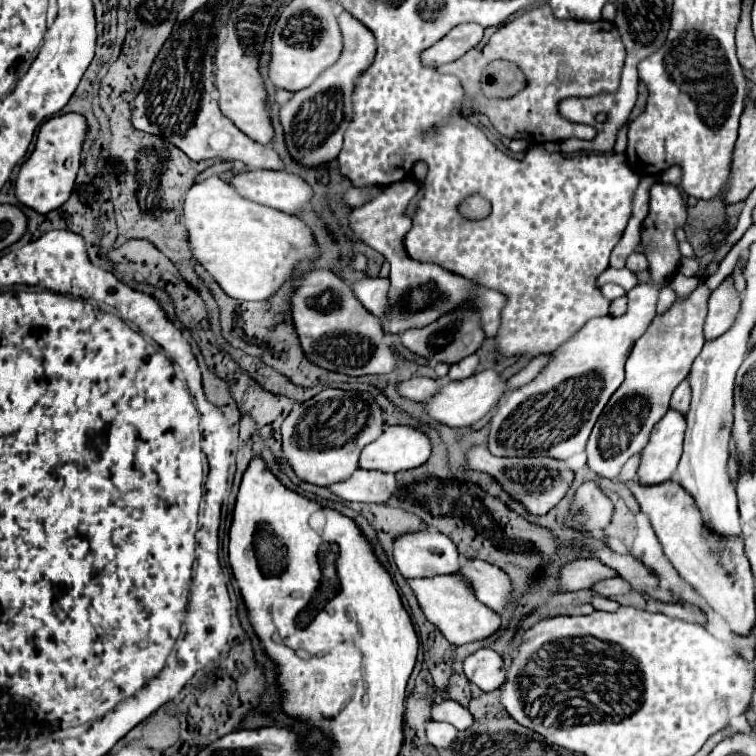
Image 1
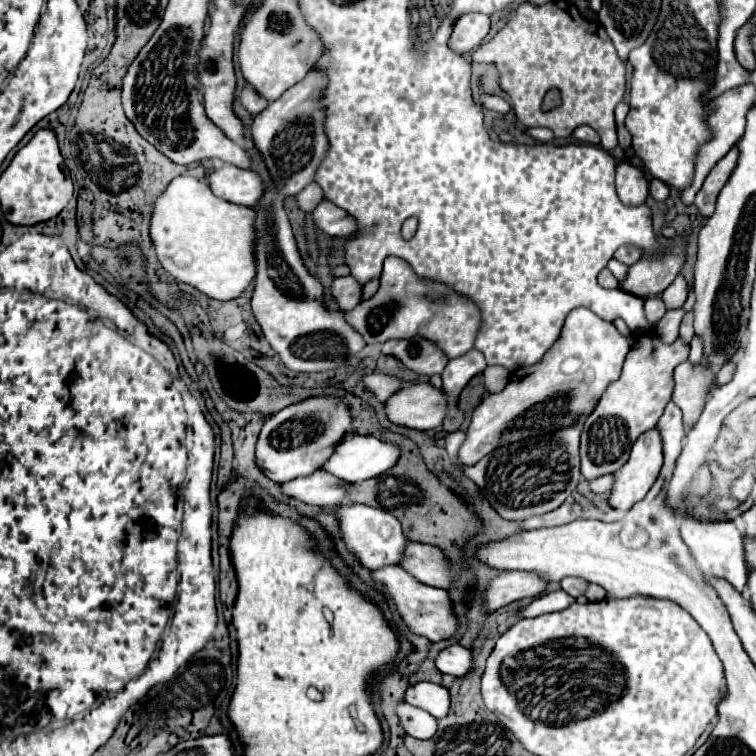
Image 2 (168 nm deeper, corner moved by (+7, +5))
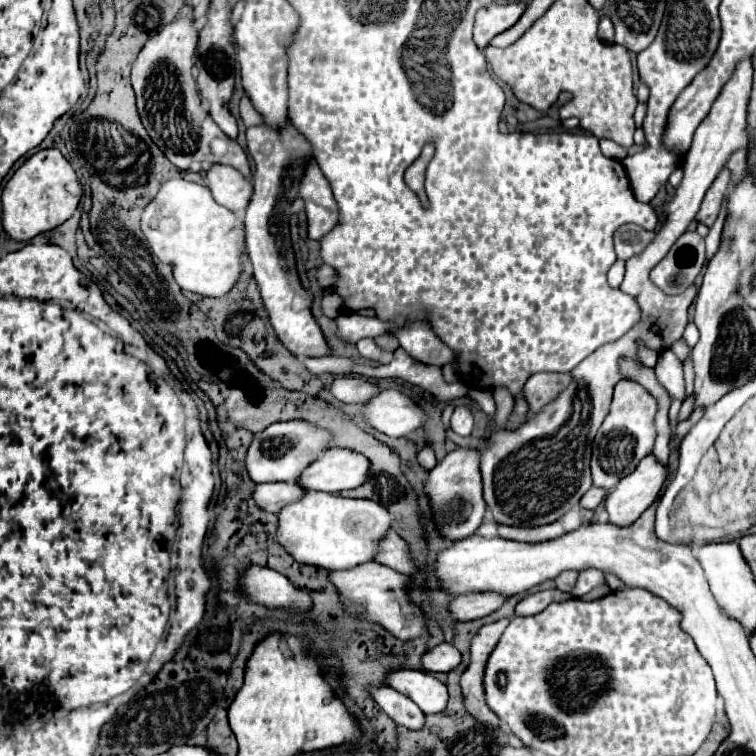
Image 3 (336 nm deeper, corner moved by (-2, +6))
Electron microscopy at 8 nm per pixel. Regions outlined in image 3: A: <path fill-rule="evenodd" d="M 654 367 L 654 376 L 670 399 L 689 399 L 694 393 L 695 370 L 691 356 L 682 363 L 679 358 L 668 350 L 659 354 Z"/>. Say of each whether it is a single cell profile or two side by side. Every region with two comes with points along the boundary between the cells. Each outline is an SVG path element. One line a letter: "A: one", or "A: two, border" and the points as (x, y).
A: two, border (683, 363), (683, 381), (684, 398)

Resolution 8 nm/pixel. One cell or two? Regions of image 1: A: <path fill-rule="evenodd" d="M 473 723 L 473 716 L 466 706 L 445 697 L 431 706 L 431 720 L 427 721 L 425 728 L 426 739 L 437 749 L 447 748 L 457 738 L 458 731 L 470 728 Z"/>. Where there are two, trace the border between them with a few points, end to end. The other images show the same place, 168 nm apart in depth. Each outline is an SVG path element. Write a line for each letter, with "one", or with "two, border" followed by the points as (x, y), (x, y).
A: two, border (431, 720), (445, 721), (452, 724), (458, 730)

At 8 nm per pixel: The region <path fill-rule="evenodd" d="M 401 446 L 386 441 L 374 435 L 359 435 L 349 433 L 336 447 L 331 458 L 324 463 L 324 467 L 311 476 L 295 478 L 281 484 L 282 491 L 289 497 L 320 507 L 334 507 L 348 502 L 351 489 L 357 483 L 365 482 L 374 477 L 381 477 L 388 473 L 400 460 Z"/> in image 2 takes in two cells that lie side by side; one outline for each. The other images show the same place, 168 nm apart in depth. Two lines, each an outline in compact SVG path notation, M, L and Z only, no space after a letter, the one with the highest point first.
M349 433L344 436L327 463L324 463L323 470L331 472L347 484L357 484L388 473L390 468L393 468L400 460L400 455L401 446L397 443L386 441L374 435Z
M318 470L311 476L295 478L281 484L282 491L289 497L320 507L334 507L348 502L355 483L347 484L331 472Z

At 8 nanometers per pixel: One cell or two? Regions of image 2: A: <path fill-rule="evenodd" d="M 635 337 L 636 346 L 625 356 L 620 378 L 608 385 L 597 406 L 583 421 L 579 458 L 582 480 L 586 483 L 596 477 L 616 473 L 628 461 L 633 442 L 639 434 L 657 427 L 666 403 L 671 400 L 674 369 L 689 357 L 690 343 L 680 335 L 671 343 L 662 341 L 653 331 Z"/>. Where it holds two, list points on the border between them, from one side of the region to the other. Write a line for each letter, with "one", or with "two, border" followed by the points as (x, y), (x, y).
A: one

